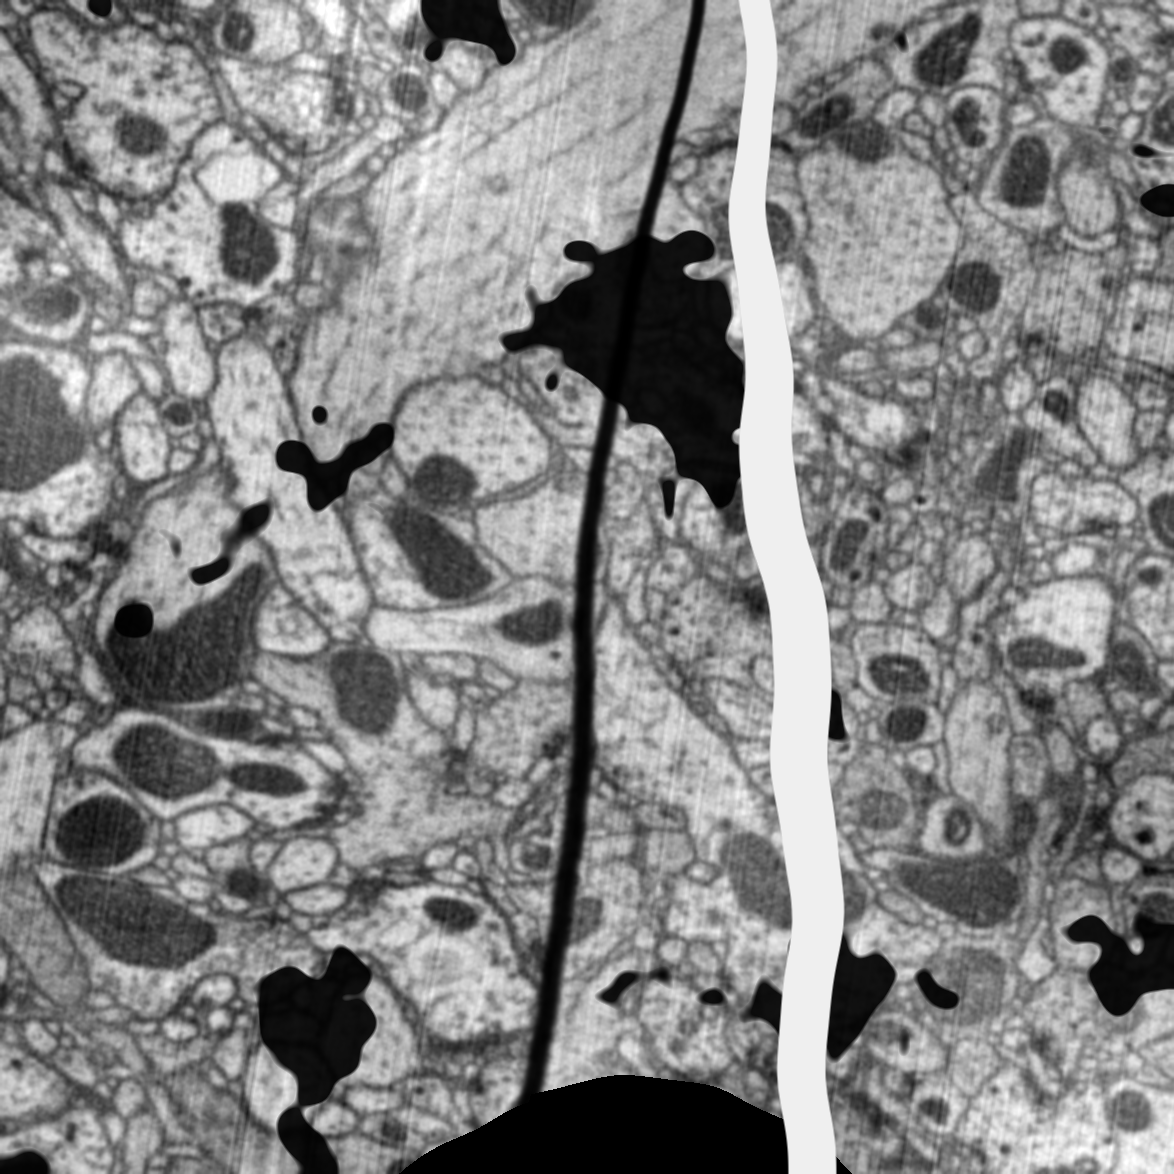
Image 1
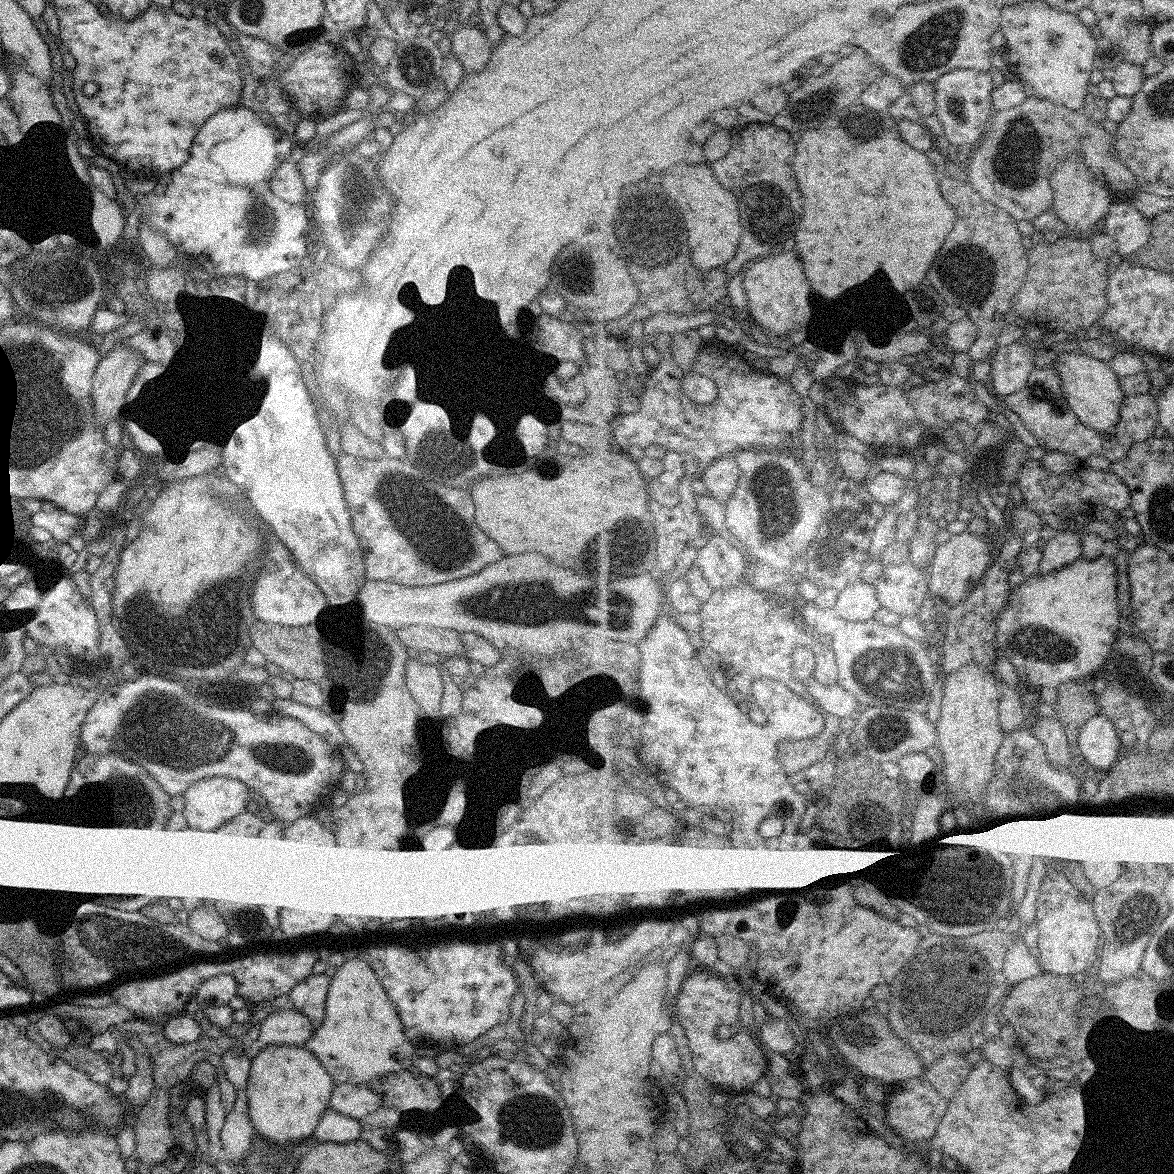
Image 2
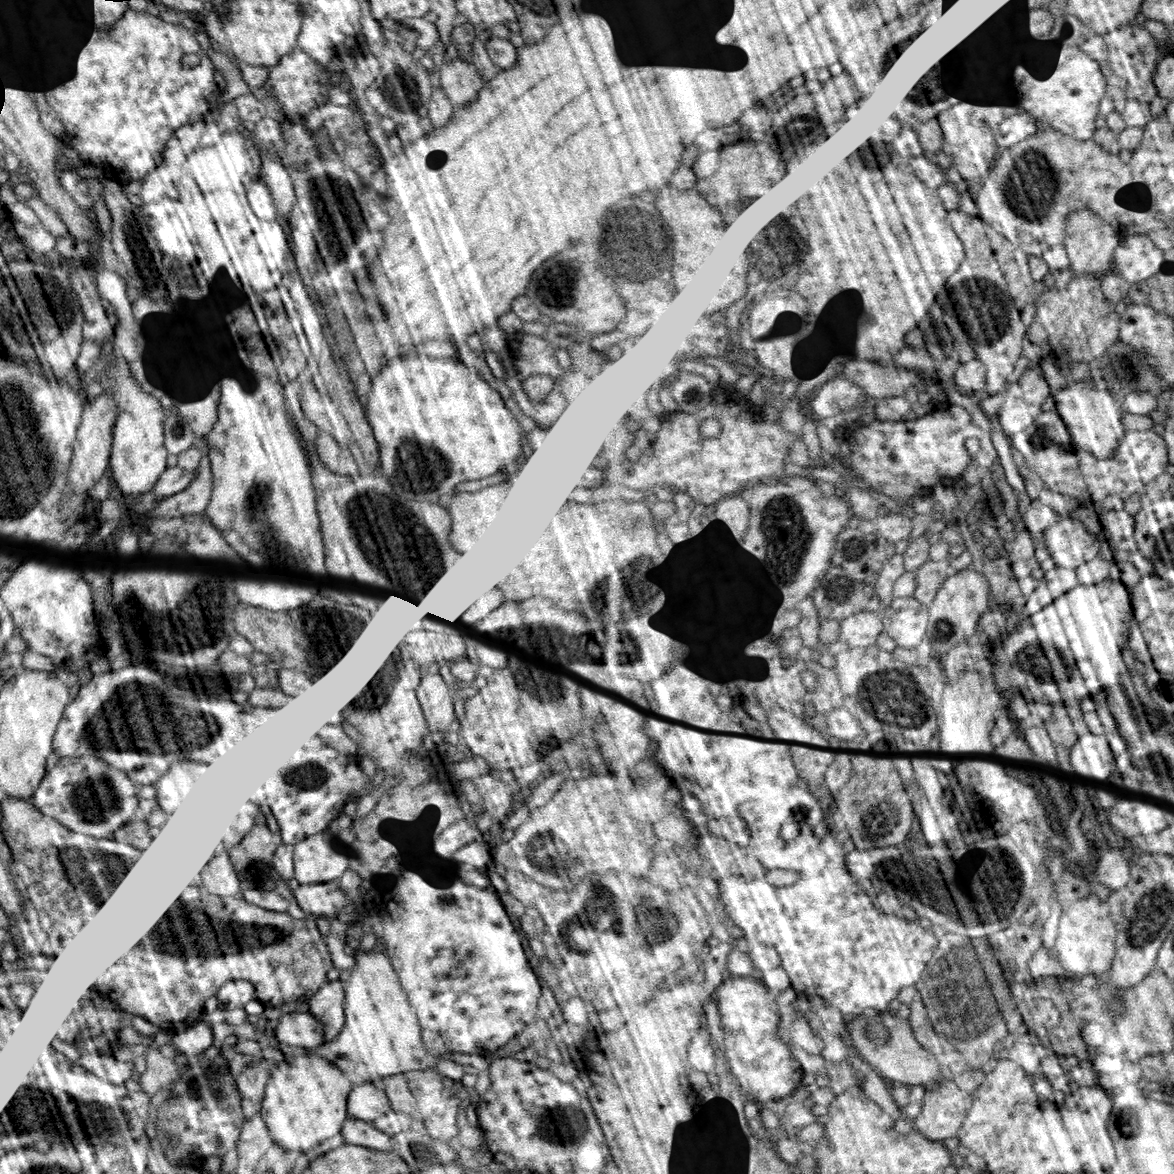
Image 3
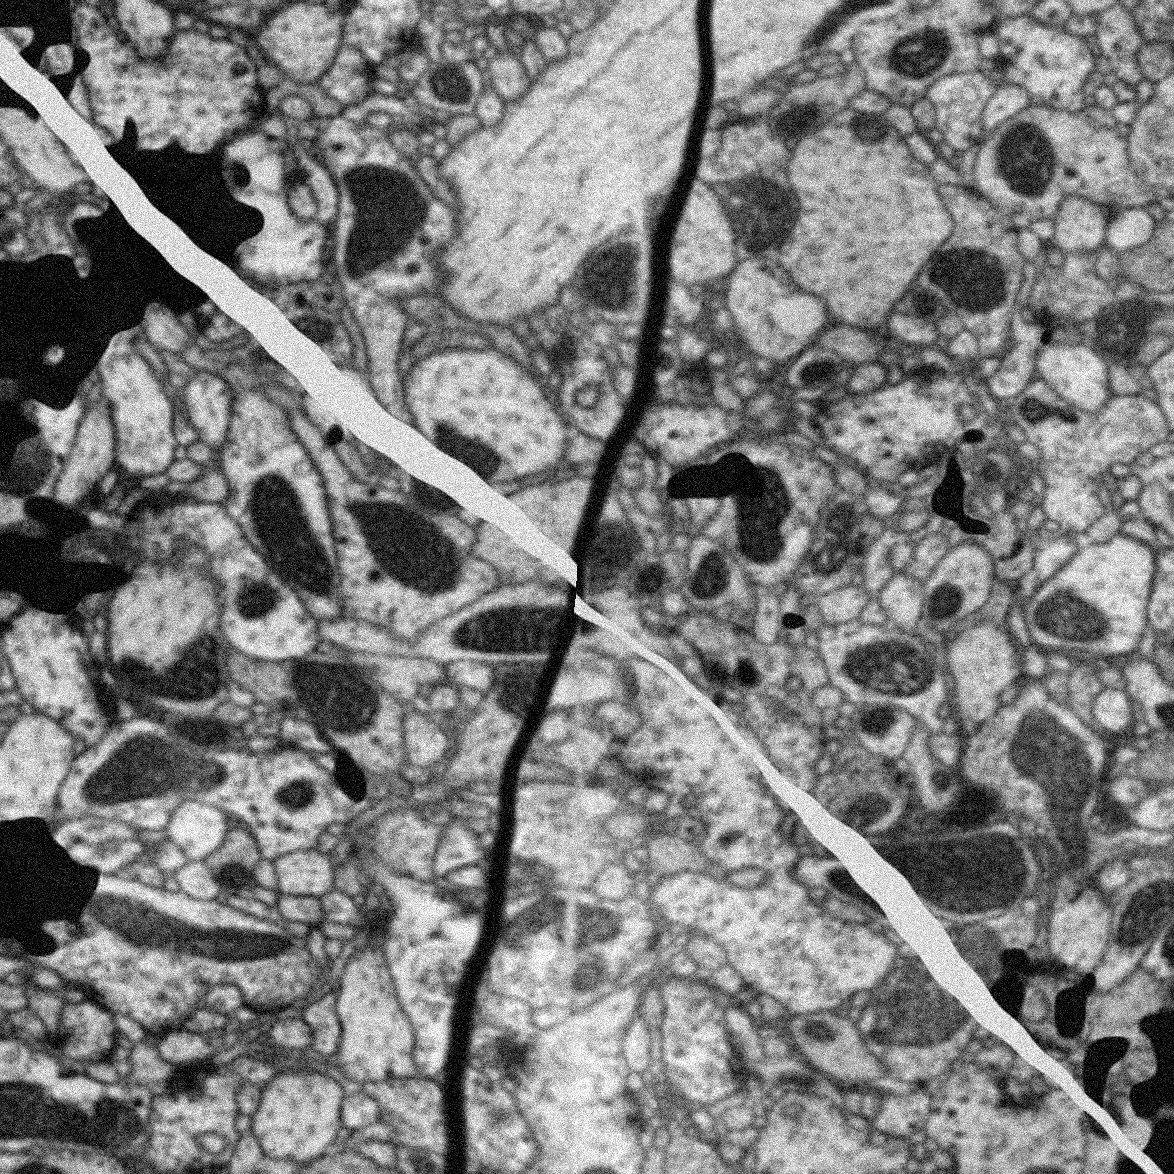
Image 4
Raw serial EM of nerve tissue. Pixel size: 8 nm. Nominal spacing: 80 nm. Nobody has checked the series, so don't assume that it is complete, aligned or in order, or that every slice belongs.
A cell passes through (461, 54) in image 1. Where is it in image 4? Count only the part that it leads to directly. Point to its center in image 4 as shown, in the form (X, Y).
(508, 80)

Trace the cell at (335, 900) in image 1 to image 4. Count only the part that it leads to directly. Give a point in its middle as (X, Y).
(294, 909)

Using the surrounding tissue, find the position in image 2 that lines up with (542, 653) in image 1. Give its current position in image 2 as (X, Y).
(536, 634)

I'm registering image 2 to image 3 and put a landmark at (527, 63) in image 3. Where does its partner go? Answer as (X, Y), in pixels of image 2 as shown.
(536, 38)

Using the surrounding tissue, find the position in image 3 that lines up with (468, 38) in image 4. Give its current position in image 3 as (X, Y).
(418, 52)

